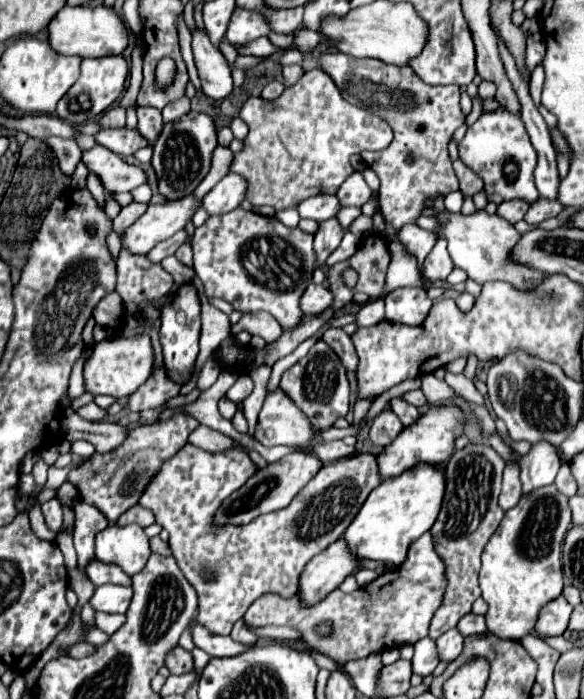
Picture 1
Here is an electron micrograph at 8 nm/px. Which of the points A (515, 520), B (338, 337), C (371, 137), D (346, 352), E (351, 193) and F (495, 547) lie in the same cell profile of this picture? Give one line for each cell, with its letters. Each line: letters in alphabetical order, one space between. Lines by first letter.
A F
B D
C
E

